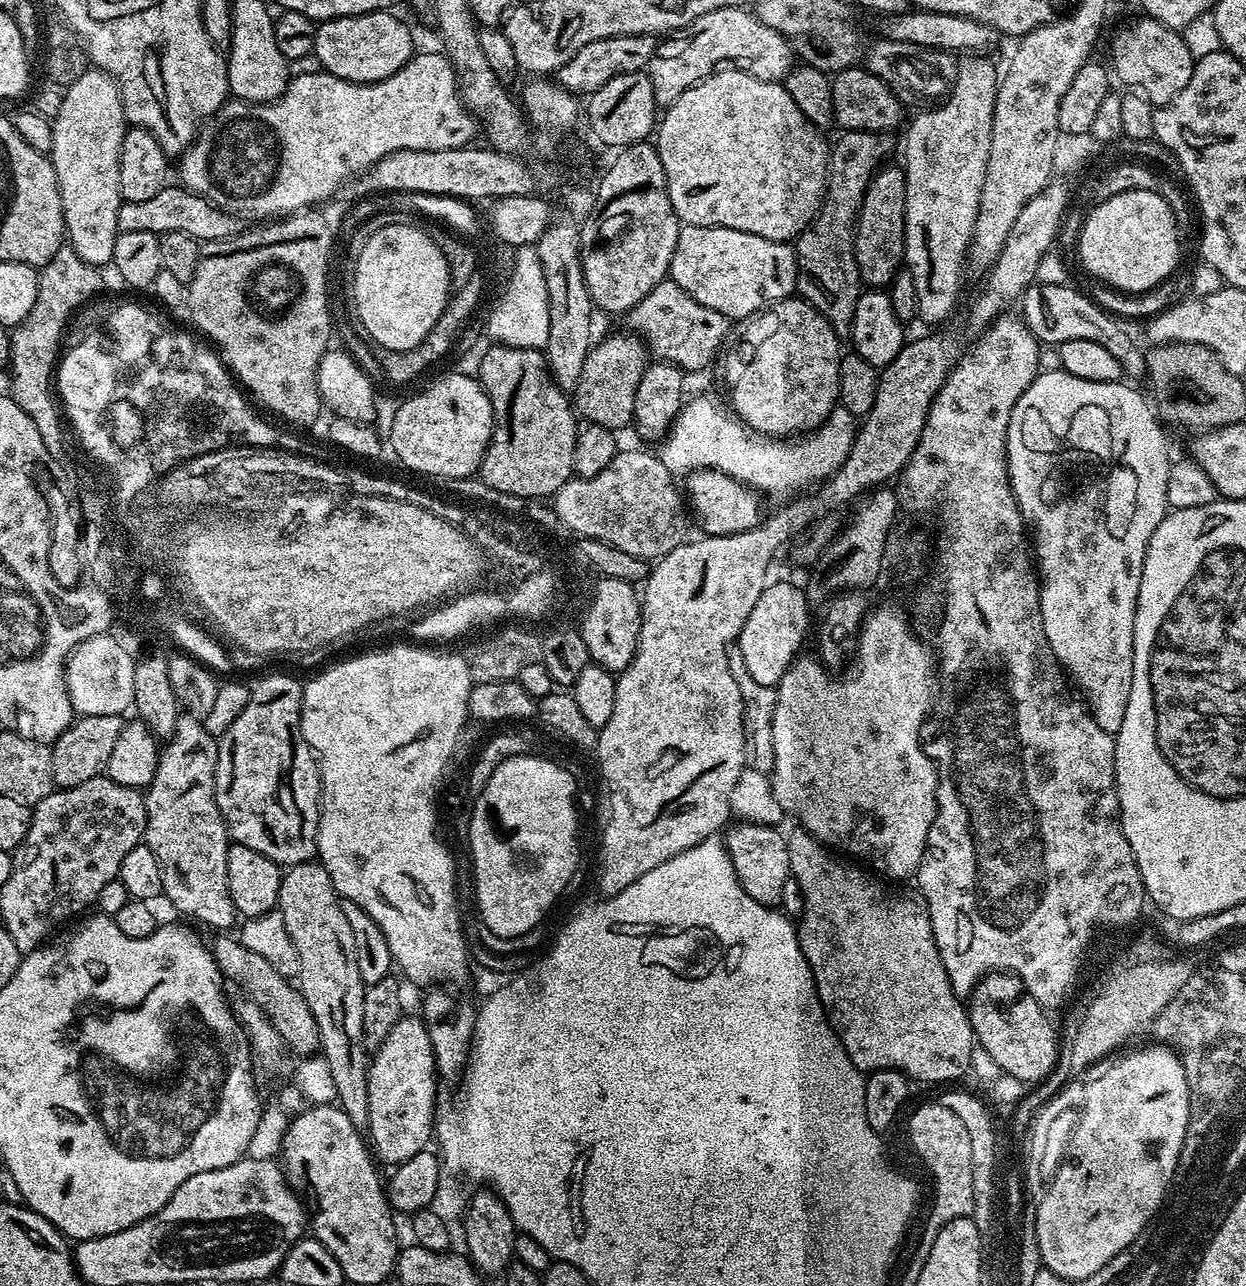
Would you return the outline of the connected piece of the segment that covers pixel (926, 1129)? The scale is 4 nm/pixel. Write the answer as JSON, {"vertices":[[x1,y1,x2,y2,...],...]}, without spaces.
{"vertices":[[939,1106,920,1108,908,1120,908,1136,912,1139,913,1150,920,1155,921,1162,928,1167,936,1183,936,1197,932,1200,932,1210,936,1213,935,1227,939,1229,946,1226,946,1222,954,1222,954,1218,971,1216,974,1210,974,1173,970,1139,958,1115]]}

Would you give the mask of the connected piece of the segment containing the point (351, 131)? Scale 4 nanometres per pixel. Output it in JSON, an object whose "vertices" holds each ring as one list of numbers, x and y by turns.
{"vertices":[[436,50,436,52,417,51,412,59,406,62,406,66,402,66,402,70,398,70,398,74,373,84,355,84,337,76,331,76,328,72,321,70,314,74,292,76,288,82,288,89,277,100,271,100,268,104,252,104,248,100,229,99,216,111,216,115,197,131,192,145,186,149,183,156,179,157,179,183,183,187,190,189,194,194,205,196,217,208,222,208,225,212,230,212,237,218,245,218,244,216,254,216,258,218,257,220,283,218,301,210,311,209,316,206,319,200,324,200,327,196,334,195,348,179,351,181,353,178,359,177,367,172,369,168,373,168,379,160,394,154,398,150,450,150,451,148,462,148,471,145,475,141,472,140,475,136,478,136,478,121,469,112,468,107,464,105,464,100,460,97,460,87,456,85,456,72,452,69,452,64,447,56,440,50]]}

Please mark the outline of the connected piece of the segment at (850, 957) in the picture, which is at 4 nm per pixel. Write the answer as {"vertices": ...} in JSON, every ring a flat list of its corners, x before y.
{"vertices":[[803,830,789,831,788,849,790,850,790,866,792,867,791,879,802,886,804,895,804,913,798,917,798,935,802,954,812,971,812,977,816,983,816,989,820,995,820,1001,824,1011,828,1014,828,1021,832,1029,838,1034,846,1054,850,1054,850,1062,865,1074,871,1074,883,1068,894,1068,897,1072,904,1073,913,1081,925,1080,928,1084,940,1084,943,1080,956,1080,972,1064,972,1048,974,1049,974,1037,972,1024,968,1020,967,1007,962,1003,961,997,954,994,950,986,950,978,946,974,946,966,942,966,942,958,938,954,936,939,932,933,930,914,923,896,919,891,908,888,891,888,891,883,885,882,879,875,869,874,863,867,855,863,843,864,839,855,833,854,819,840,815,840,811,834]]}

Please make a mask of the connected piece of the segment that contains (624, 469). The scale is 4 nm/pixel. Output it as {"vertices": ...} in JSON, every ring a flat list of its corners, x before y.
{"vertices":[[617,451,616,456,610,462,610,466,606,466,606,470,602,470,602,474,594,474,594,478,586,478,585,476,576,476,564,483,555,496,551,497,550,507,558,514,558,518,562,518,565,529,570,533,577,532,575,535,580,538,589,540,601,540,610,546,618,546,618,550,626,550,626,554,634,554,638,558,649,562,655,562,660,557,670,554,670,550,674,550,679,544,685,543,686,535,684,536,684,512,686,516,686,500,682,495,681,489,676,489,674,481,674,473,661,462,659,455,655,451,652,452,624,452]]}

